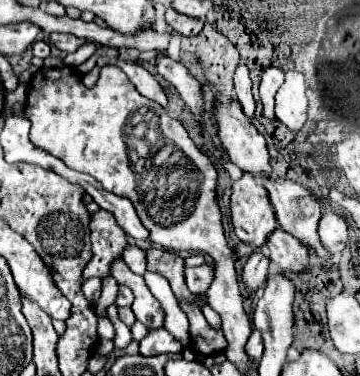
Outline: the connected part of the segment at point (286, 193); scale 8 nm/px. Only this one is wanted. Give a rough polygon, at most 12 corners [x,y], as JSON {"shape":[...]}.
{"shape":[[264,176],[282,230],[314,248],[330,254],[316,240],[320,202],[294,180]]}

